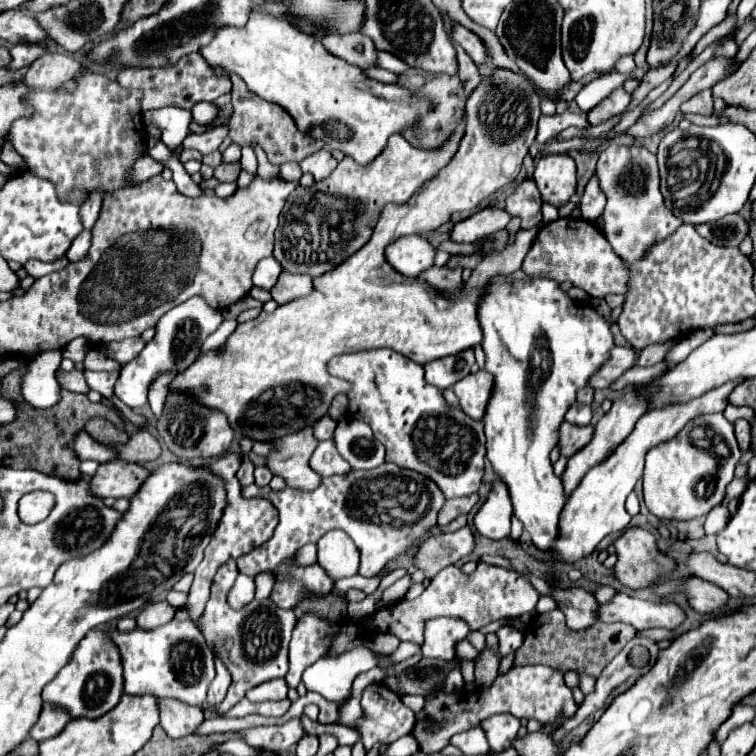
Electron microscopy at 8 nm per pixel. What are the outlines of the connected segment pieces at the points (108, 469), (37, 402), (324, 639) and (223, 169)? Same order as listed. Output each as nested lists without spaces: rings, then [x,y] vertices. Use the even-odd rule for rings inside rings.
[[[107,461],[101,463],[97,473],[89,481],[89,493],[99,499],[117,499],[117,497],[131,497],[141,483],[149,477],[149,471],[127,461]]]
[[[43,351],[29,361],[25,375],[21,377],[21,397],[33,409],[49,409],[61,401],[61,389],[55,379],[55,371],[61,365],[61,351]]]
[[[305,615],[297,621],[293,639],[289,643],[289,673],[285,681],[289,687],[297,687],[301,675],[309,663],[321,659],[327,653],[333,635],[339,631],[339,623],[329,623],[315,615]]]
[[[221,163],[215,171],[215,179],[219,183],[225,183],[225,181],[235,181],[237,175],[241,171],[241,165],[239,163]]]

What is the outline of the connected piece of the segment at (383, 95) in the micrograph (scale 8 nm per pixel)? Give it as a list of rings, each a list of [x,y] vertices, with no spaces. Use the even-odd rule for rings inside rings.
[[[257,9],[249,13],[249,23],[245,27],[223,27],[221,31],[217,31],[213,43],[205,45],[201,49],[201,55],[211,67],[221,67],[227,73],[239,75],[247,83],[247,87],[261,99],[281,105],[295,119],[299,131],[321,139],[329,149],[343,151],[361,165],[371,163],[385,149],[387,139],[393,133],[401,133],[403,129],[411,127],[429,109],[429,103],[425,99],[415,99],[411,91],[395,83],[385,85],[367,79],[361,69],[347,65],[343,59],[327,53],[313,35],[301,33],[287,19],[277,19]]]

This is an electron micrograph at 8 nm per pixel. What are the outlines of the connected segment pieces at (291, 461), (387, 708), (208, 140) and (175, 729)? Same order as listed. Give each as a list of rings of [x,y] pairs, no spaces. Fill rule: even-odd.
[[[311,426],[297,431],[293,435],[285,435],[285,439],[267,439],[267,443],[273,445],[273,451],[267,455],[265,465],[273,475],[283,477],[291,489],[301,489],[301,491],[317,489],[317,485],[321,483],[321,477],[309,467],[309,459],[319,441],[314,437]]]
[[[373,683],[363,689],[361,709],[363,717],[357,721],[357,731],[367,751],[375,743],[389,745],[413,729],[415,713],[385,683]]]
[[[213,127],[209,131],[205,131],[203,135],[187,135],[187,139],[183,141],[183,147],[193,147],[197,149],[201,155],[213,153],[219,149],[221,141],[227,137],[227,127]]]
[[[161,699],[159,707],[161,707],[161,727],[171,739],[191,735],[203,723],[203,711],[199,707],[175,699]]]

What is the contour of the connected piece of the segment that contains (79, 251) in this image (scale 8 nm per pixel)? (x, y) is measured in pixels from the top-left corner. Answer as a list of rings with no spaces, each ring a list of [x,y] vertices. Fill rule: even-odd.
[[[81,231],[81,235],[77,239],[73,239],[71,249],[65,253],[65,257],[69,261],[79,261],[87,255],[87,249],[91,245],[91,231]]]

